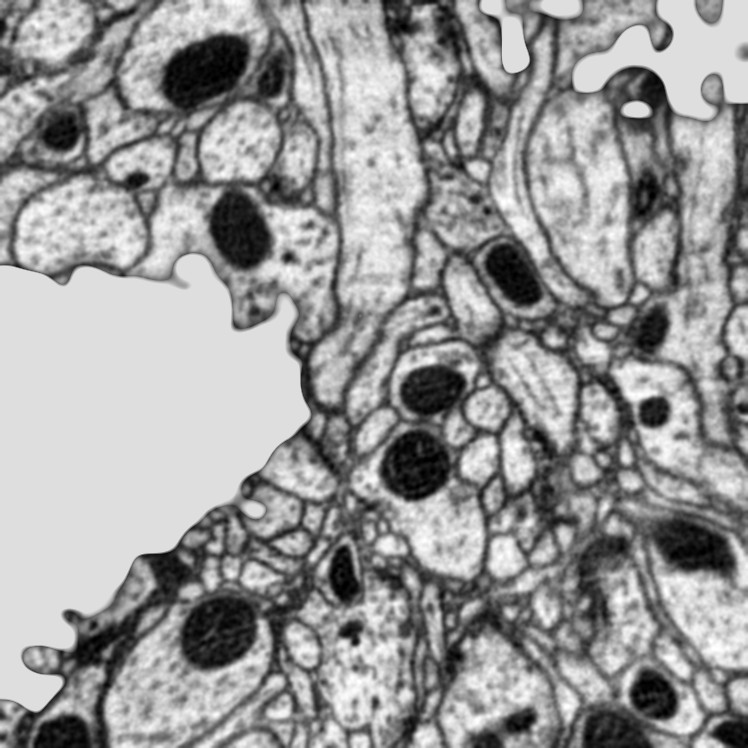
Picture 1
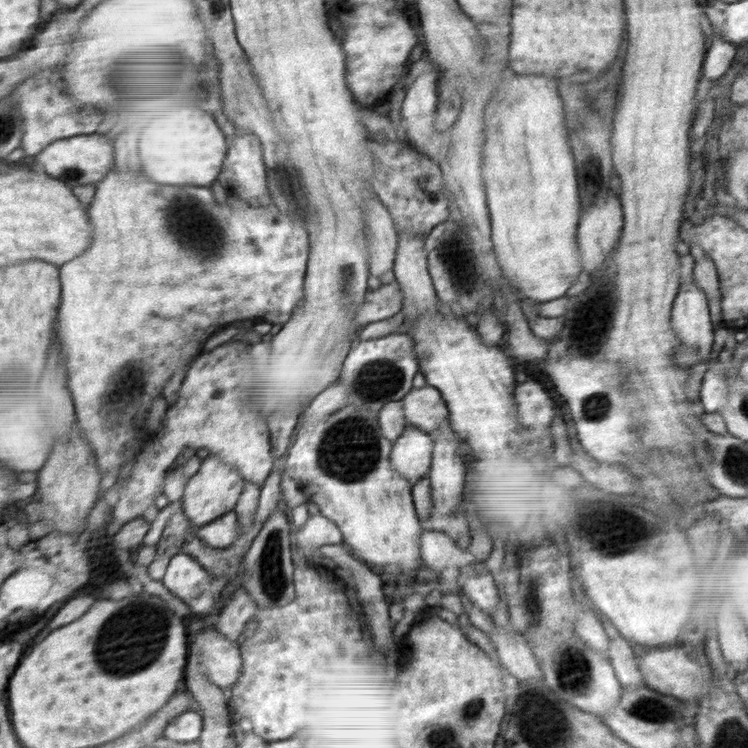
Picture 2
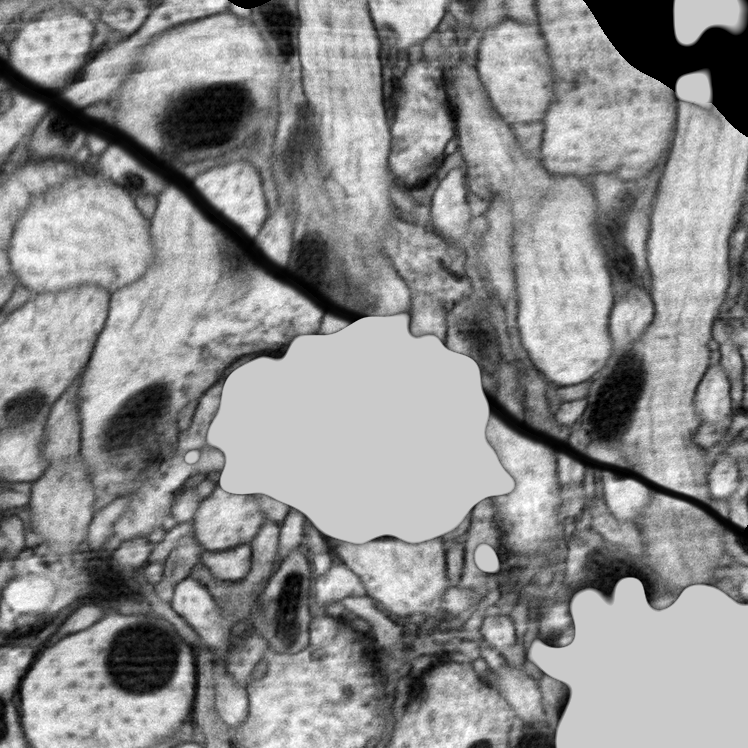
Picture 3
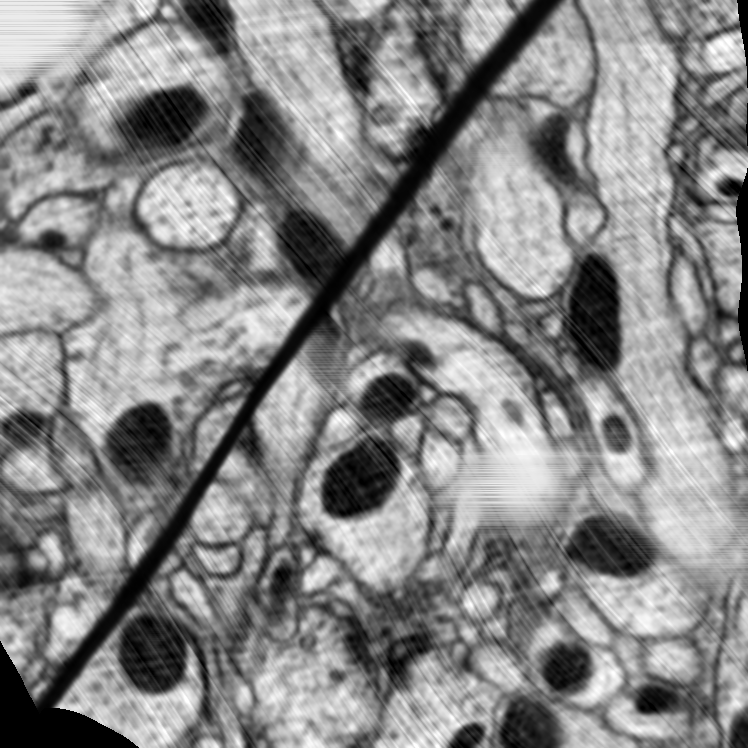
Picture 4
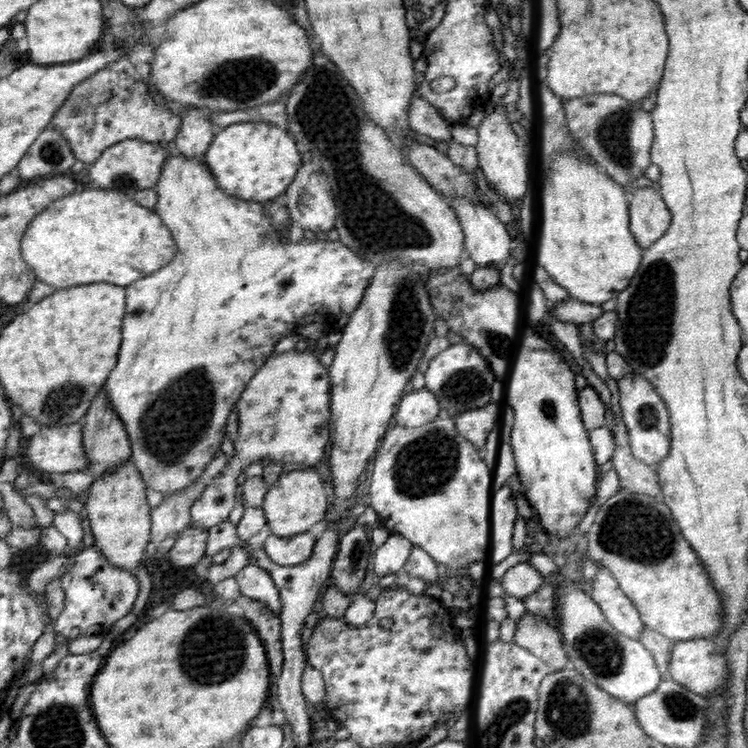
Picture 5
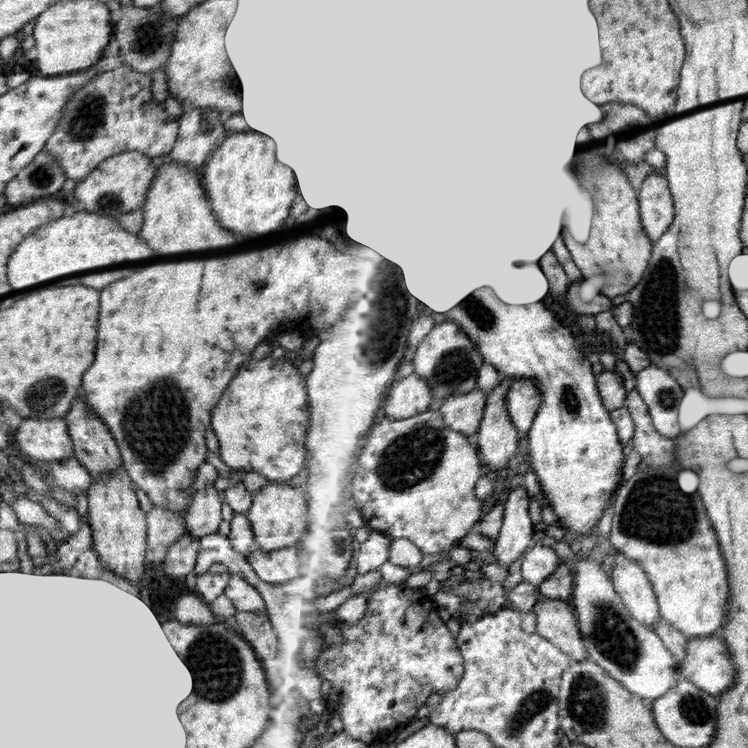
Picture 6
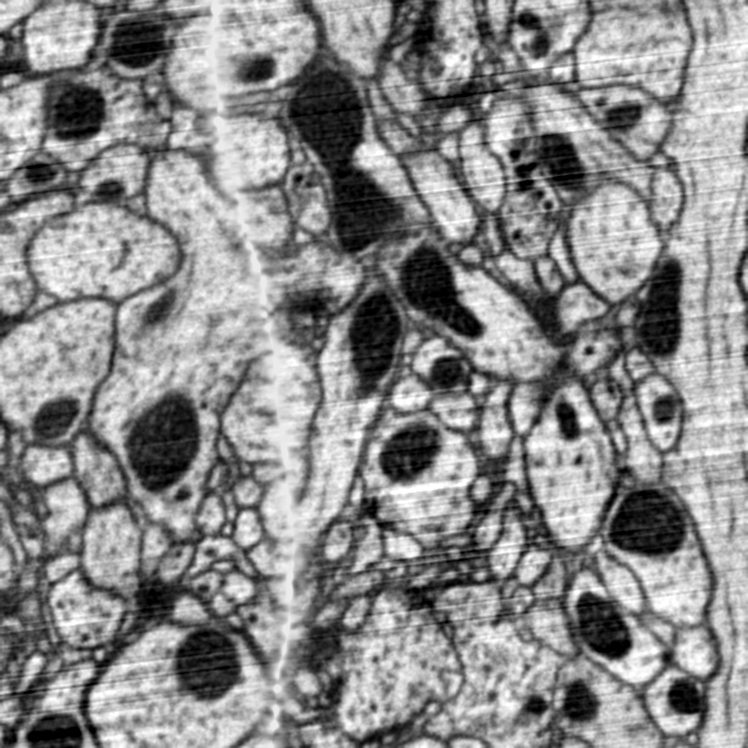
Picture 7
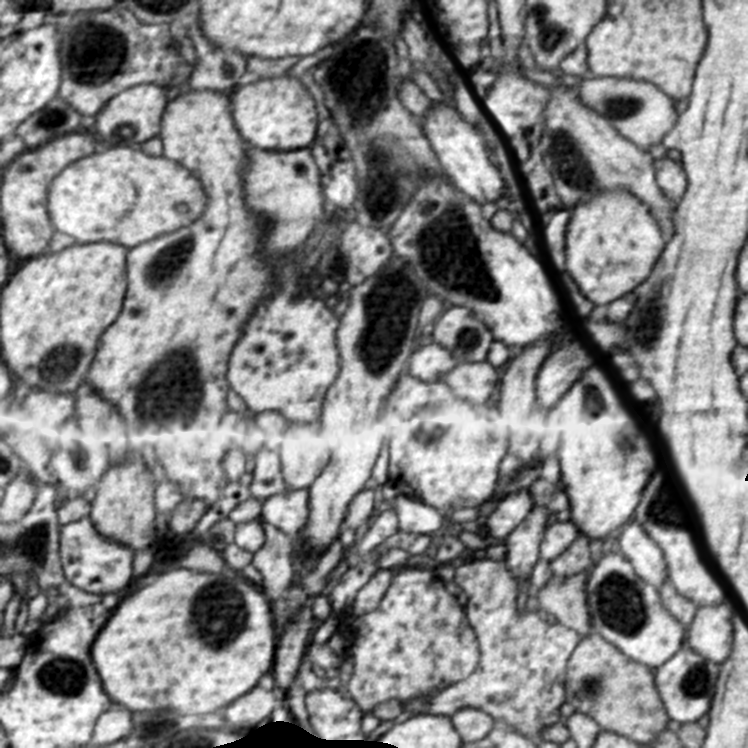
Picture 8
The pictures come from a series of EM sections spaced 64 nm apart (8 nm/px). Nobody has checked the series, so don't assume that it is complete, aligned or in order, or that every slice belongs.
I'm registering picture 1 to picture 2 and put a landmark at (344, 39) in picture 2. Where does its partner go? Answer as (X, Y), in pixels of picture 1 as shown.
(405, 59)

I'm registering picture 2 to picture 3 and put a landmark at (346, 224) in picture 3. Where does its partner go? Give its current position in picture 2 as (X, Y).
(313, 148)

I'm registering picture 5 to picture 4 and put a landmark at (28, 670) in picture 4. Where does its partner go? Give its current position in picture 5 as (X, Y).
(42, 642)

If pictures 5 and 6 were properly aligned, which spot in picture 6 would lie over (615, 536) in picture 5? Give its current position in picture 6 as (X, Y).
(639, 516)

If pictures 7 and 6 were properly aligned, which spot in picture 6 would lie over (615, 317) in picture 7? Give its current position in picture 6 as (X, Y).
(615, 316)

